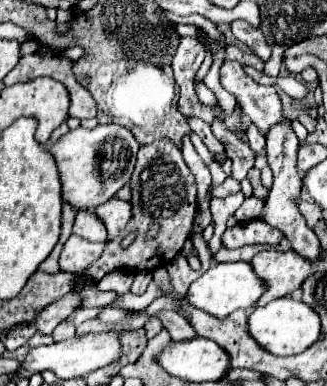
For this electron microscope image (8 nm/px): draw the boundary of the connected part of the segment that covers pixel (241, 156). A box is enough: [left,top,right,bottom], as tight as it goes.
[211,117,255,179]

